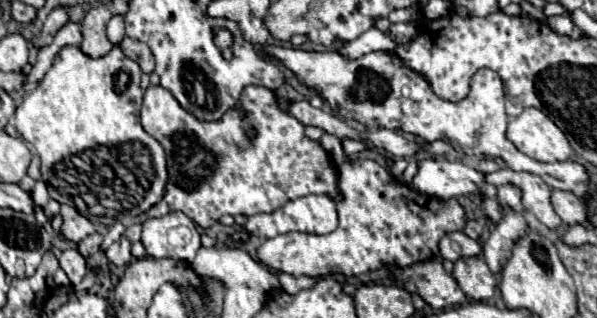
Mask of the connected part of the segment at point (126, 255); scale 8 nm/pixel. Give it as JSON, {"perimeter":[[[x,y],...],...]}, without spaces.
{"perimeter":[[[120,236],[120,238],[106,250],[106,256],[108,256],[108,260],[110,260],[112,264],[116,264],[116,266],[128,264],[130,258],[132,258],[128,238],[126,238],[126,236]]]}

